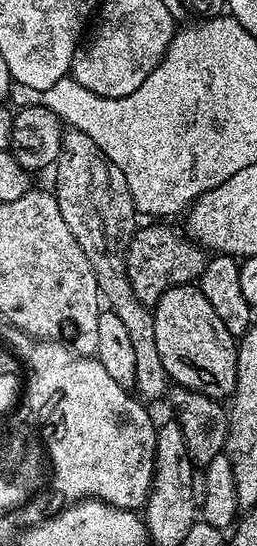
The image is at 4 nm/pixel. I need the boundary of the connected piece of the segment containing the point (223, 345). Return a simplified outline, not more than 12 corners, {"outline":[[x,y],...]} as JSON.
{"outline":[[197,284],[152,306],[169,380],[215,399],[238,387],[238,345]]}

